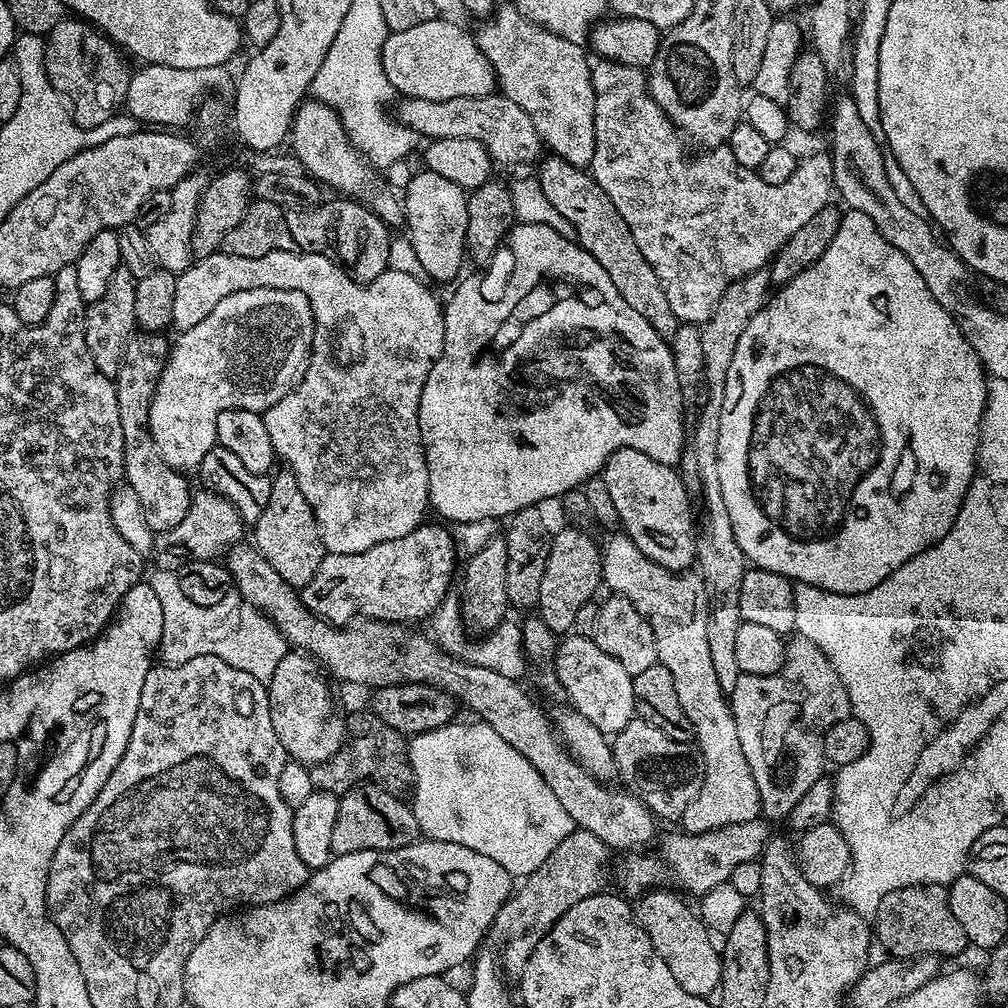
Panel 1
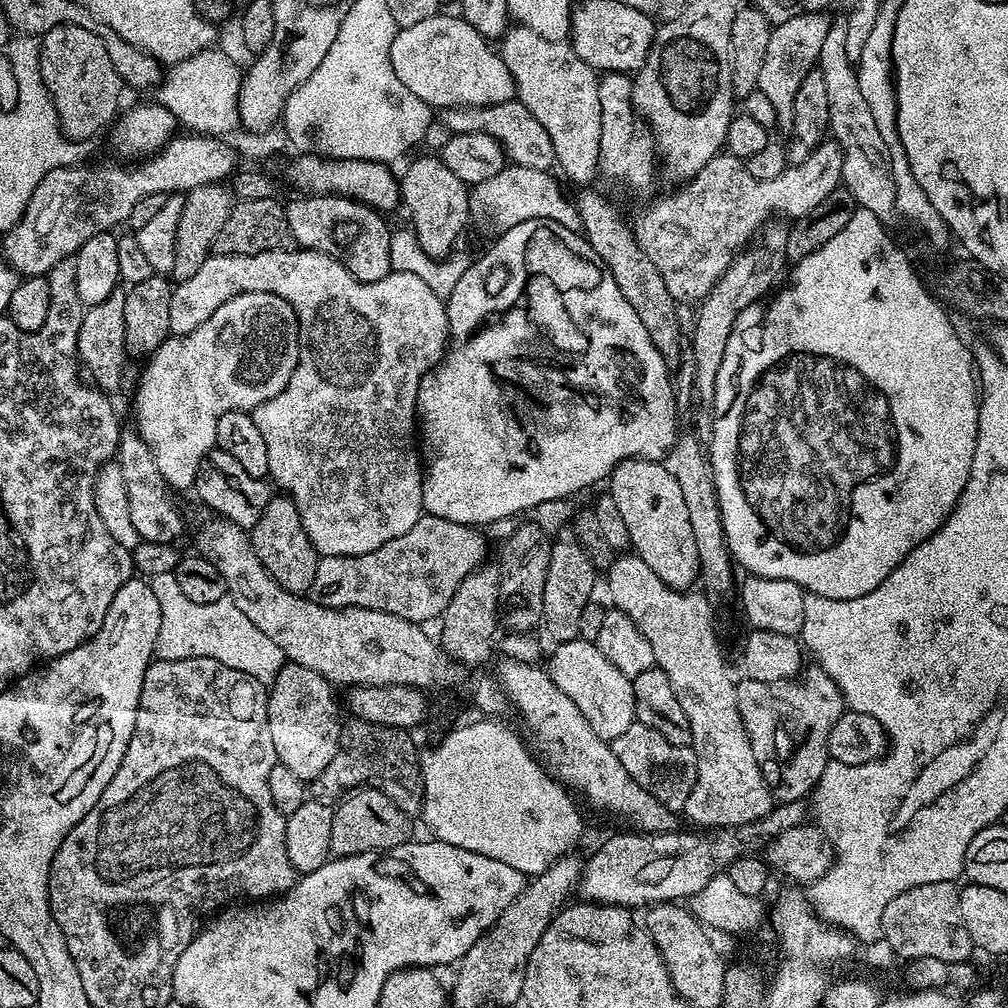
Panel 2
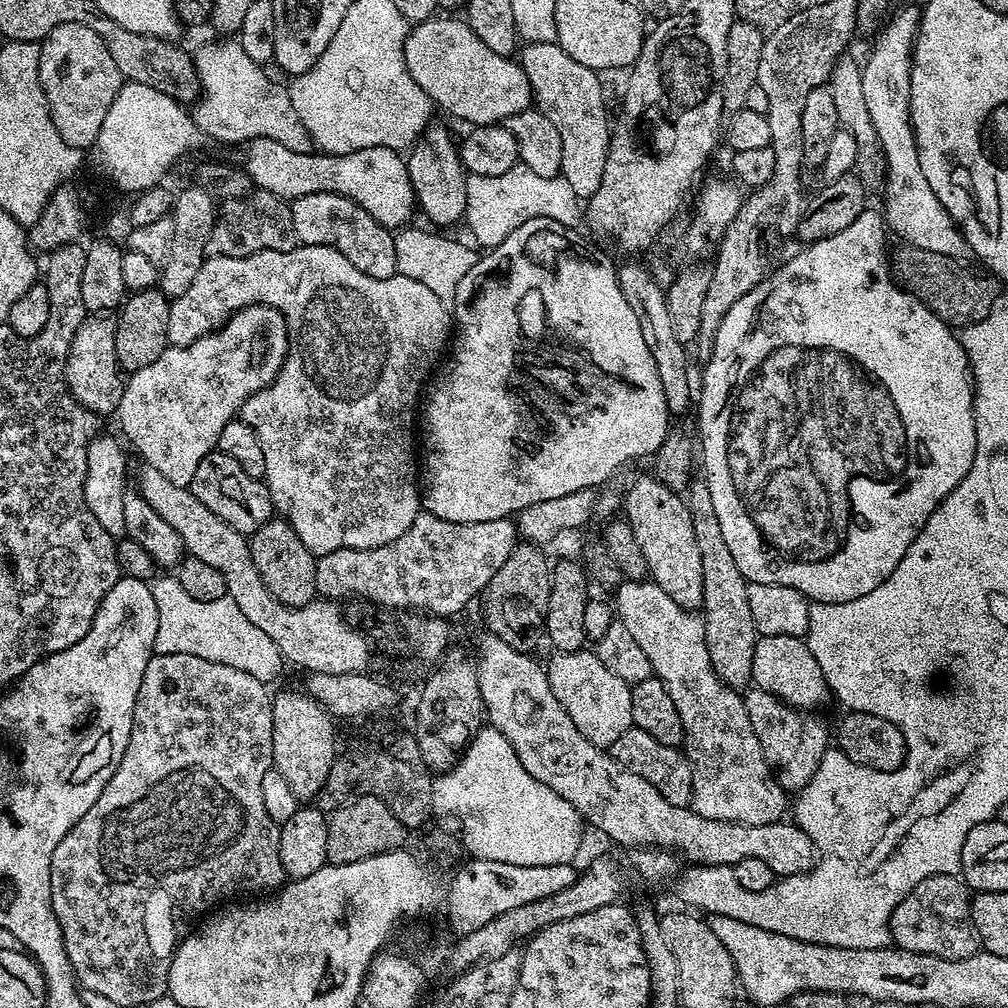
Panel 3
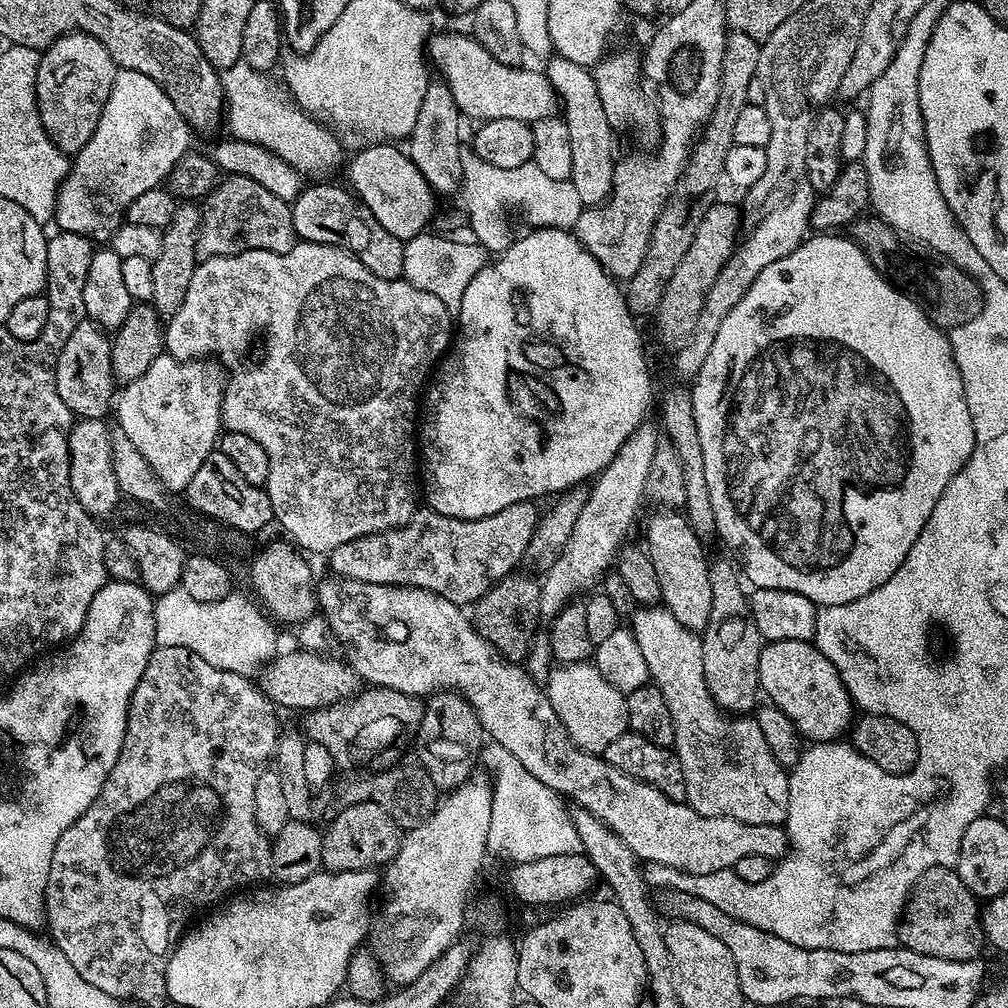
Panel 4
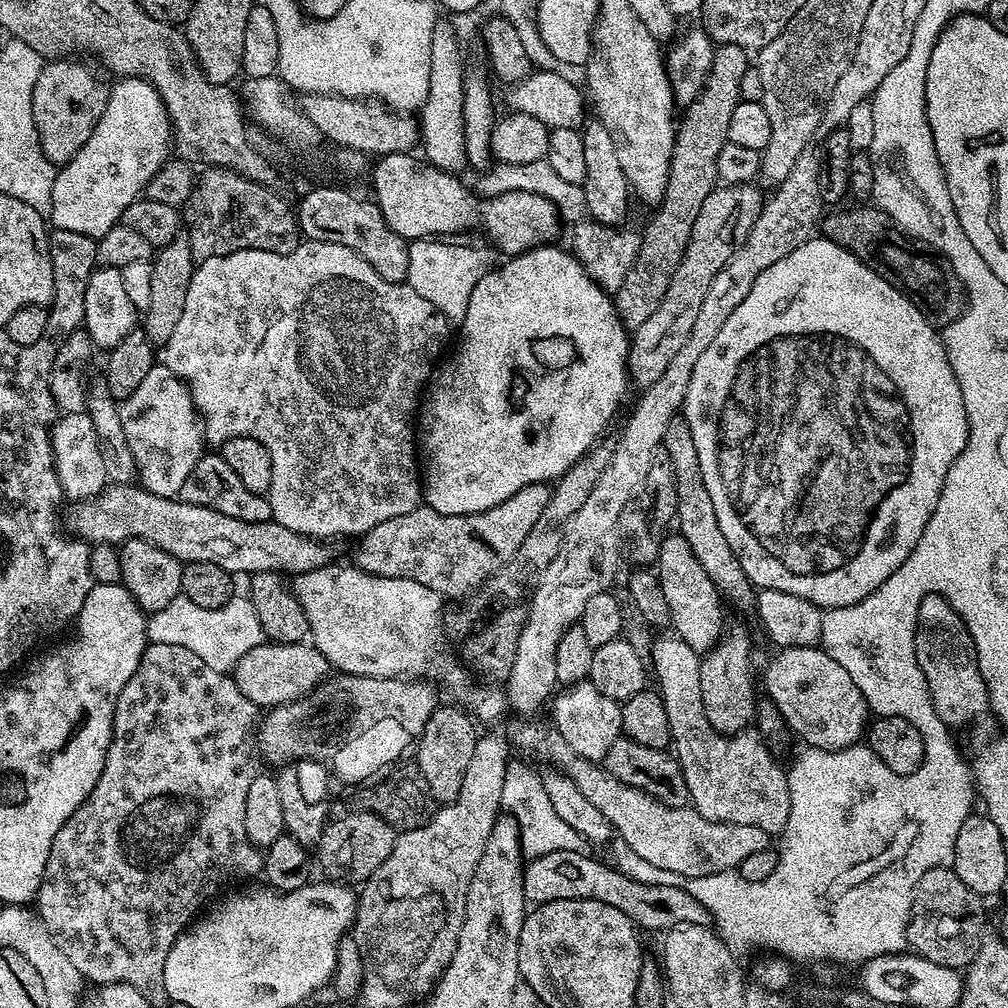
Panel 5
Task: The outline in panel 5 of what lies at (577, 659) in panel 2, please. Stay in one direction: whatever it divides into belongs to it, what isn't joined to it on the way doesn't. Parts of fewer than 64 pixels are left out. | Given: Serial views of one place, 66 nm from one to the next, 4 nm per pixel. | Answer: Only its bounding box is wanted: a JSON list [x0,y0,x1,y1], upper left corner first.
[551,682,624,761]

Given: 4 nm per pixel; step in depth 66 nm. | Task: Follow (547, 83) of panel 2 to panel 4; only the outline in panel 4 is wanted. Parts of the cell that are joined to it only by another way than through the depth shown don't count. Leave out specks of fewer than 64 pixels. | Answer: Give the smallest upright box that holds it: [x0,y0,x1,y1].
[546,55,612,206]

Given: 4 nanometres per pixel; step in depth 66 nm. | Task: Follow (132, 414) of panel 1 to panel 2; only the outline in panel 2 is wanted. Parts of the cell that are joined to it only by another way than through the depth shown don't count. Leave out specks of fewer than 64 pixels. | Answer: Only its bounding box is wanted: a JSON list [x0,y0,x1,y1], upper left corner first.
[115,427,184,544]

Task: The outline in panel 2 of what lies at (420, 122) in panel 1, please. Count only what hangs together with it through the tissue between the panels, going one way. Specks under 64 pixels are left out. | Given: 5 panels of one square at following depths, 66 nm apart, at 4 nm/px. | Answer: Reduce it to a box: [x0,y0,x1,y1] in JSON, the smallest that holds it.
[438,98,557,172]

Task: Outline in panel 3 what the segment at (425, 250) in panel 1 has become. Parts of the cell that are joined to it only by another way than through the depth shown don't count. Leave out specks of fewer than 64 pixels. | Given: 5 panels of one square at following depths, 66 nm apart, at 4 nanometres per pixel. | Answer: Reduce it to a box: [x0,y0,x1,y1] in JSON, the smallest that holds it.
[406,123,469,224]

